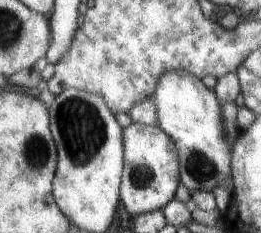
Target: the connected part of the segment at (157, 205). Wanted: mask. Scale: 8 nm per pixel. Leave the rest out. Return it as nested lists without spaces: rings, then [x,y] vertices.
[[[132,122],[124,129],[124,173],[122,173],[121,201],[128,213],[135,217],[162,209],[177,196],[181,186],[181,165],[176,144],[156,126],[152,128]]]

